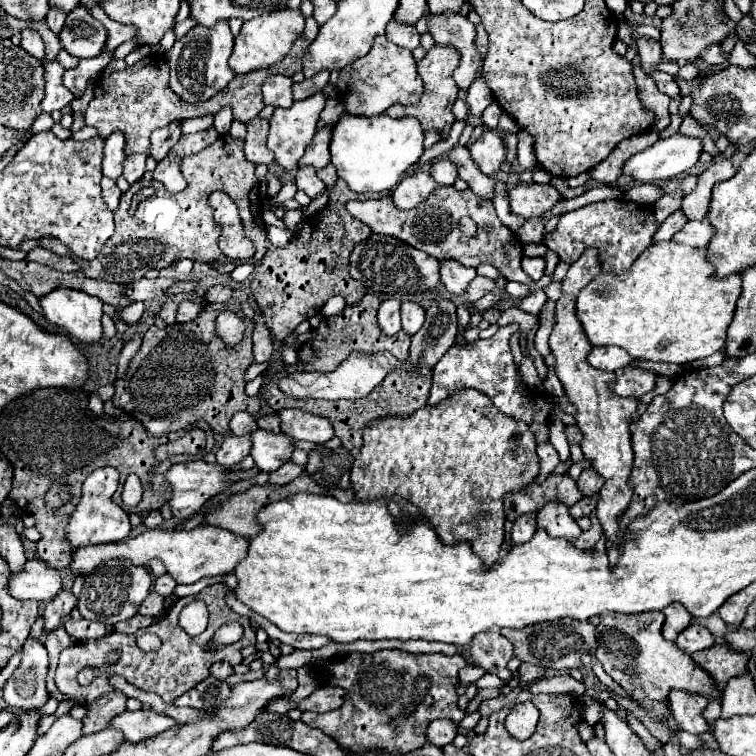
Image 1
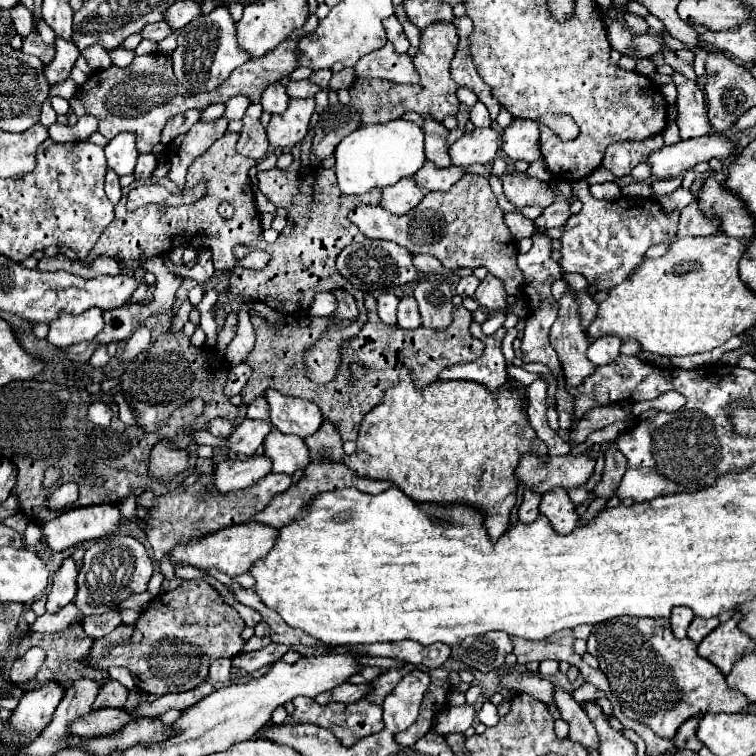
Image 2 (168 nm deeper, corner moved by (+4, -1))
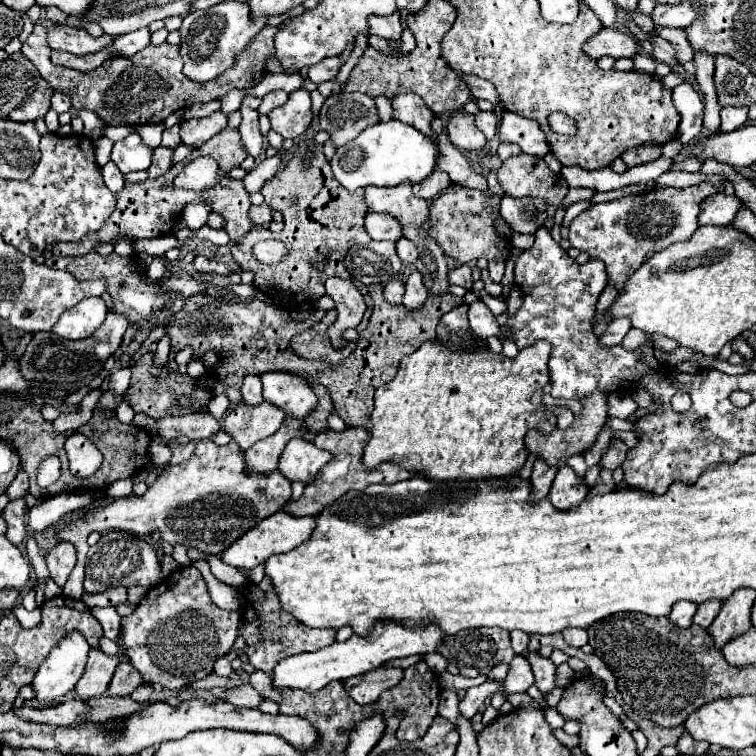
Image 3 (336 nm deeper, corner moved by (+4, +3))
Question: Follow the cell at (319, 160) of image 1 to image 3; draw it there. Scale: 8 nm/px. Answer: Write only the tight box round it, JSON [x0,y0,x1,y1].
[318,93,380,147]

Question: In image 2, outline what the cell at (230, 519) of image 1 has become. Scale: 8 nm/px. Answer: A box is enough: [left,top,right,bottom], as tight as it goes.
[254,463,390,529]

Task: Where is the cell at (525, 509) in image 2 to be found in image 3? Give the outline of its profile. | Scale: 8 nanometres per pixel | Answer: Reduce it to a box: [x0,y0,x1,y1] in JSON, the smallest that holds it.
[530,459,558,501]

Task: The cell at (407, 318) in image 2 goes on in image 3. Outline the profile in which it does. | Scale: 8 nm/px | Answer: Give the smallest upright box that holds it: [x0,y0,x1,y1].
[402,271,428,311]

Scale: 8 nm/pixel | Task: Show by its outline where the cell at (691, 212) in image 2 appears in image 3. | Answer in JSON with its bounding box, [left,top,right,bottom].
[700,193,744,225]

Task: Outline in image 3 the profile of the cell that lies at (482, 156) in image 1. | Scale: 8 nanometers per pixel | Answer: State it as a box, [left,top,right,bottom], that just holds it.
[446,111,486,149]

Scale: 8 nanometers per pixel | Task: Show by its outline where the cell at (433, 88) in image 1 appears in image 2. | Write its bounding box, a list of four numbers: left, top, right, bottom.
[350,23,460,123]

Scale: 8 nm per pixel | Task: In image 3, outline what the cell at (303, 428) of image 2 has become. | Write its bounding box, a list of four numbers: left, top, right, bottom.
[260,371,316,419]

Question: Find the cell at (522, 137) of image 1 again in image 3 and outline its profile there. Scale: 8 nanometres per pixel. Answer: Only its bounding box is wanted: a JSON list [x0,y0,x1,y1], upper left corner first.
[500,111,550,157]

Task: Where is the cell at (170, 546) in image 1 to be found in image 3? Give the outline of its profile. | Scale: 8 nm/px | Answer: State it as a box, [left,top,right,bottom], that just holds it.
[220,511,316,569]

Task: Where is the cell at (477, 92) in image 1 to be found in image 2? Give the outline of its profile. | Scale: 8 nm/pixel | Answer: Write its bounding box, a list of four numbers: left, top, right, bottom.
[470,101,492,127]

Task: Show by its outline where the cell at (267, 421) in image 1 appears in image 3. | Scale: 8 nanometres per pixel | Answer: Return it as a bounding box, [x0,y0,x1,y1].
[240,375,262,405]

